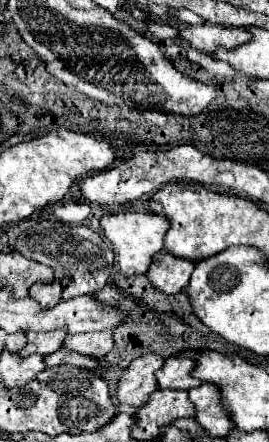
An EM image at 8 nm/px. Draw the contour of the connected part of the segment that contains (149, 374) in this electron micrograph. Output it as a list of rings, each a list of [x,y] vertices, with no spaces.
[[[145,354],[135,358],[119,382],[119,402],[135,408],[145,406],[147,398],[159,388],[155,382],[155,372],[163,366],[163,362],[165,358],[159,354]]]

